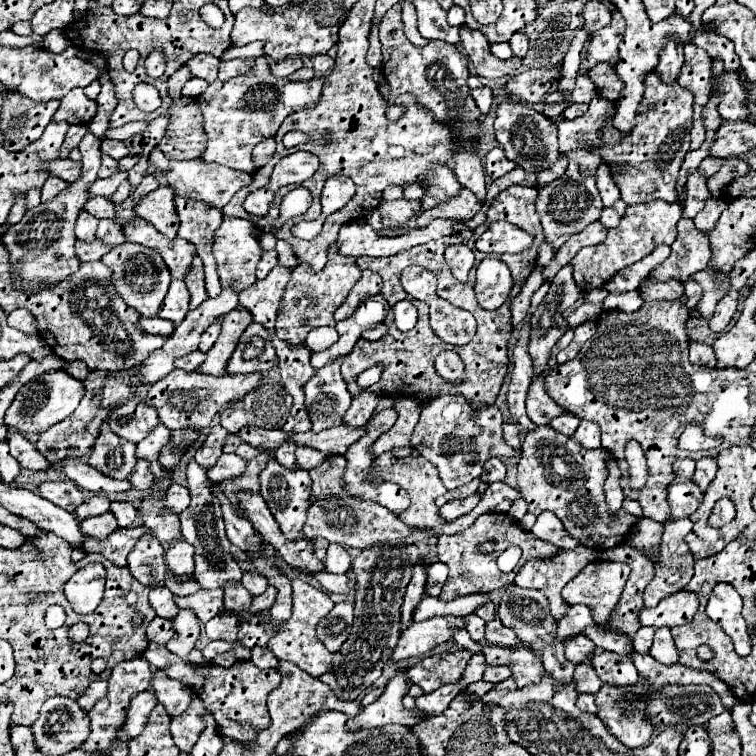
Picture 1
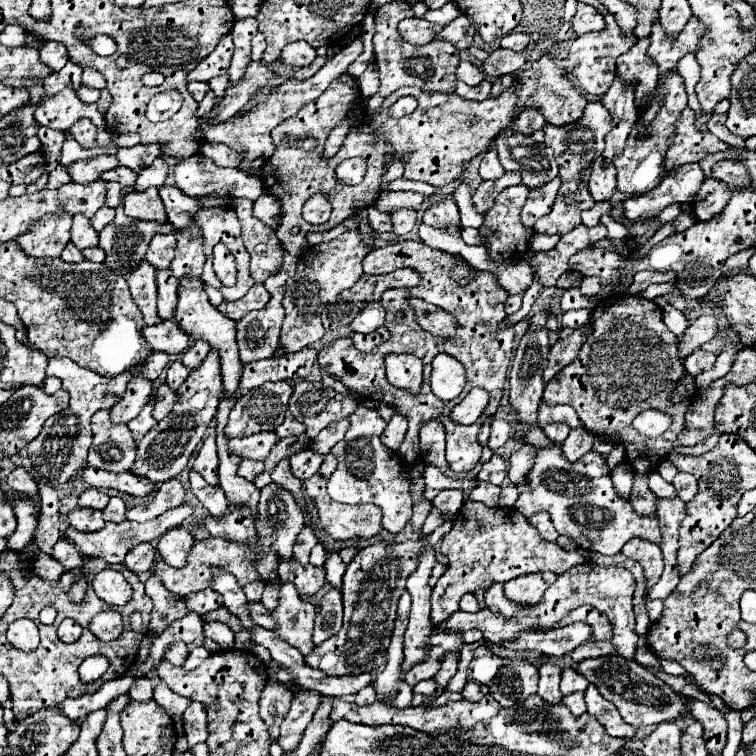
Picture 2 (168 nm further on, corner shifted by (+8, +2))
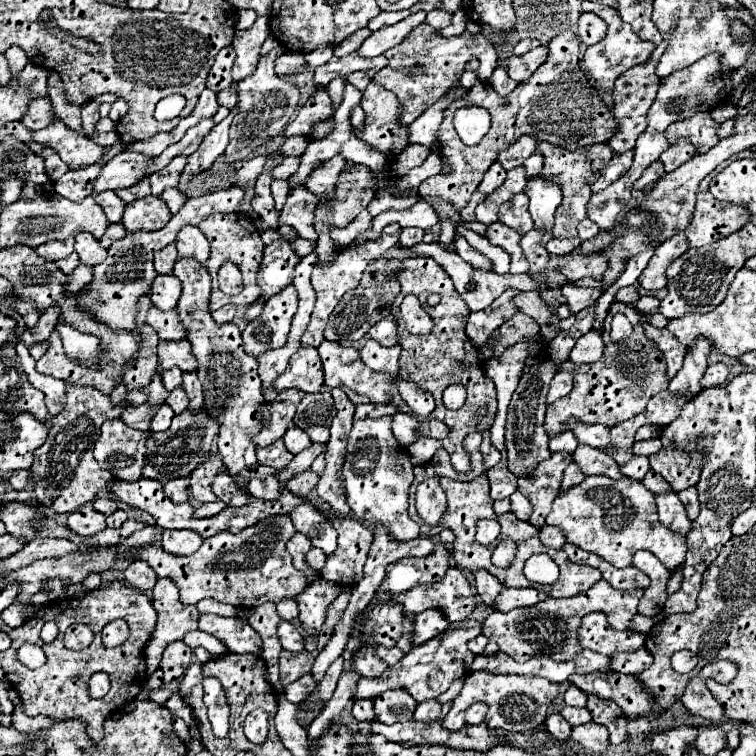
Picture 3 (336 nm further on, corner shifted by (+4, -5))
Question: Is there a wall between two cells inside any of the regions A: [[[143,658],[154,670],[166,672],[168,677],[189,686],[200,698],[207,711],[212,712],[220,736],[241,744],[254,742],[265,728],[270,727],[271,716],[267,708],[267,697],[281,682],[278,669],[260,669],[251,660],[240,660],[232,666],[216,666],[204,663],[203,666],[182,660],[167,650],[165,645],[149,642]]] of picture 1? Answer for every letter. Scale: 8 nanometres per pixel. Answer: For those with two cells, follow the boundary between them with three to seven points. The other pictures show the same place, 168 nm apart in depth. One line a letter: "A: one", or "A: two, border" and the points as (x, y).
A: one

